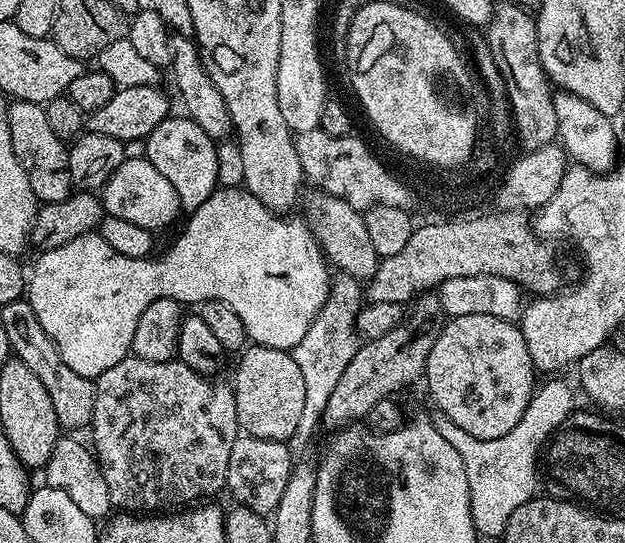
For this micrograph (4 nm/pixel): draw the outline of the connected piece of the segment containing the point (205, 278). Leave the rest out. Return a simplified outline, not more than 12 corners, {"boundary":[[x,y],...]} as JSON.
{"boundary":[[216,188],[160,258],[99,232],[38,255],[27,303],[94,380],[158,298],[221,300],[290,352],[333,274],[302,217]]}

